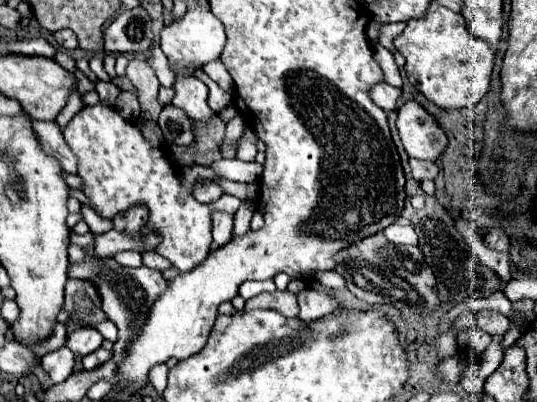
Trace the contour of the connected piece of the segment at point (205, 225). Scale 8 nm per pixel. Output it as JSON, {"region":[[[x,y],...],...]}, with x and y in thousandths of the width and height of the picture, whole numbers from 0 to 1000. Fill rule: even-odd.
{"region":[[[203,261],[155,266],[117,326],[125,361],[147,391],[147,430],[158,450],[155,480],[177,510],[188,540],[207,545],[214,530],[266,505],[277,515],[277,565],[296,575],[304,600],[292,609],[292,629],[304,634],[333,674],[352,674],[371,659],[393,619],[393,525],[412,520],[438,530],[445,495],[434,485],[412,485],[408,500],[374,510],[356,480],[348,480],[333,445],[330,415],[318,405],[307,371],[285,371],[263,336],[259,316],[233,301]]]}

